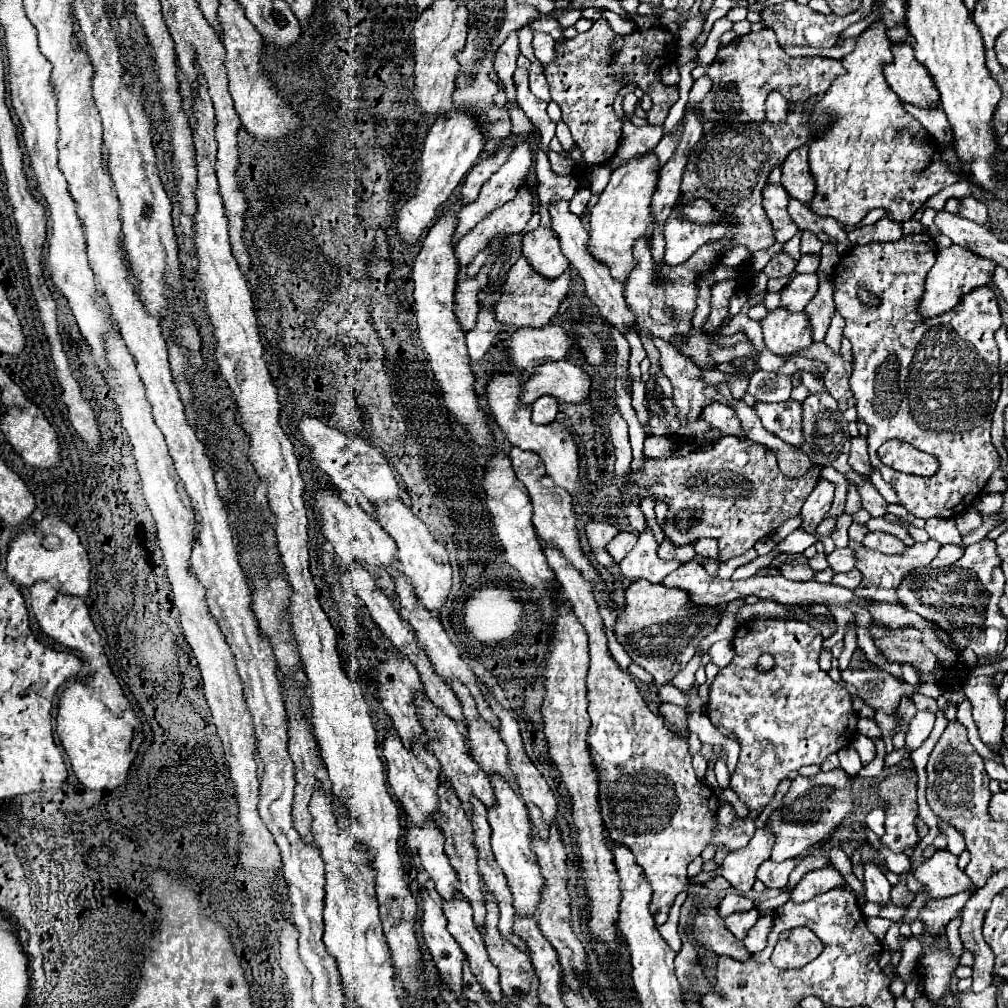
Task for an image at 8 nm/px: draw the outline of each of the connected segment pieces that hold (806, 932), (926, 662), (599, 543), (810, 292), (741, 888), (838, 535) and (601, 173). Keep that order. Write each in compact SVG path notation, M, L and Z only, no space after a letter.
M794 927L780 933L772 951L772 963L782 969L804 967L822 953L820 939L806 927Z
M872 625L870 631L872 631L872 637L876 641L876 647L888 657L888 661L910 663L918 671L932 671L934 667L940 665L936 655L922 645L920 631L914 627L886 633L884 629Z
M588 523L586 535L592 549L606 549L606 545L618 535L618 529L608 523Z
M818 273L796 275L790 281L790 285L784 287L780 305L790 311L802 311L806 307L806 303L814 297L816 289L818 289Z
M756 829L750 843L724 859L724 877L736 887L740 895L748 893L756 881L756 869L770 859L770 845L774 843L774 833L770 829Z
M848 515L838 519L838 525L836 525L834 533L832 533L832 539L834 539L836 547L848 547L848 527L850 527L850 521L852 519Z
M609 164L594 165L586 169L587 179L591 184L591 193L601 193L608 184L612 170Z

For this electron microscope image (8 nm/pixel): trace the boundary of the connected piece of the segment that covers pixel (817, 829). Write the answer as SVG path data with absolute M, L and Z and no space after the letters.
M842 767L832 771L820 771L814 777L802 777L798 775L792 781L792 787L784 795L784 801L778 809L774 809L768 817L768 825L776 833L776 843L772 847L772 861L780 863L786 859L796 859L806 855L808 849L822 843L826 837L830 837L842 821L852 813L856 799L852 791L854 777L850 777Z

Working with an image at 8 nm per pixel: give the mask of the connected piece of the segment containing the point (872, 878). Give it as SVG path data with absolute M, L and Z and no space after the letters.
M874 863L864 865L864 887L866 887L866 899L876 901L878 905L890 903L890 883Z

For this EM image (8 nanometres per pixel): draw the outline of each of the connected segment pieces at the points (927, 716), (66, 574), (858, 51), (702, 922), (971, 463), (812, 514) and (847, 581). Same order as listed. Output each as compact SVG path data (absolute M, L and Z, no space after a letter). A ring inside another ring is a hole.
M928 709L926 711L918 711L916 717L910 721L910 731L906 735L906 747L910 751L918 749L928 739L932 727L934 727L934 713L928 711Z
M48 515L48 517L40 519L28 531L24 531L16 539L12 539L10 549L8 549L8 557L6 557L6 573L16 585L26 587L26 589L30 589L38 581L56 579L60 583L60 593L76 595L76 597L82 597L82 599L86 599L90 595L88 553L82 547L76 531L68 523L64 523L62 519L58 519L54 515ZM46 535L56 535L60 539L60 547L52 549L52 551L44 549L42 541L44 541Z
M876 19L856 37L856 47L852 49L852 53L848 53L840 61L846 69L846 75L834 79L834 85L830 85L830 89L812 111L812 121L818 121L818 117L822 115L828 115L832 119L826 127L826 133L822 133L822 137L814 137L814 141L810 141L808 145L810 171L816 179L816 195L810 201L810 207L818 215L834 217L846 227L858 225L862 217L876 207L888 209L890 219L904 223L924 201L958 181L958 175L954 175L954 171L940 159L942 149L938 147L938 143L934 139L930 143L928 131L902 107L900 99L884 79L884 65L892 61L892 41L888 39L886 29L888 27L882 25L882 19Z
M708 909L698 913L694 919L694 933L702 945L706 945L710 951L718 955L728 955L738 961L746 961L752 955L744 947L744 943L726 929L718 909Z
M914 233L914 235L904 235L898 241L874 241L874 243L866 243L866 245L854 245L850 249L848 255L844 255L840 259L840 263L834 269L834 301L836 301L836 311L846 319L846 327L844 327L844 337L848 337L848 341L852 343L852 377L850 377L850 387L854 391L854 399L856 399L856 409L858 409L858 419L862 419L868 425L868 453L870 453L870 463L874 467L878 467L882 471L882 477L886 483L890 483L898 495L898 503L904 505L908 509L908 513L912 513L914 517L922 517L922 519L930 519L930 517L956 517L960 513L964 513L982 493L986 481L990 479L990 473L994 473L994 469L1000 467L1000 455L998 449L992 443L990 437L990 427L992 427L992 413L996 407L996 401L1000 397L1000 369L998 369L998 345L994 341L994 333L1000 329L1002 325L1002 315L1000 315L1000 305L996 299L996 293L990 287L976 287L970 293L966 293L966 297L962 297L962 301L950 309L950 313L942 313L938 317L922 317L918 315L918 301L922 299L922 289L924 289L924 279L926 273L930 271L930 267L934 265L934 257L936 257L936 243L932 237L928 237L926 233ZM858 289L866 289L868 293L874 293L874 297L880 299L880 303L870 309L870 305L862 305L862 301L858 301ZM886 439L902 439L912 443L916 449L932 453L938 459L938 471L930 477L920 477L920 475L906 475L902 471L890 469L886 467L880 457L878 457L878 447L886 441Z
M818 479L814 491L808 495L802 507L802 517L804 517L802 529L806 529L810 534L815 533L816 525L824 519L826 511L832 505L832 497L834 497L834 483L826 479Z
M852 569L848 573L836 573L832 583L836 585L842 585L842 587L848 587L848 589L856 589L862 581L862 573L858 573L858 569Z

